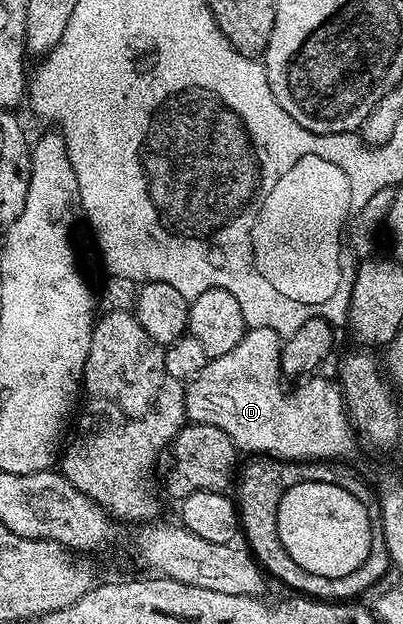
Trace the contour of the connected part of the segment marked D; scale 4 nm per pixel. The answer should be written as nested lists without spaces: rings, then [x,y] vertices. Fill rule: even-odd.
[[[252,327],[247,330],[246,336],[240,341],[240,345],[228,349],[228,353],[224,353],[220,357],[207,361],[204,369],[200,369],[200,373],[196,373],[196,377],[185,384],[186,417],[191,423],[216,425],[216,429],[224,429],[224,433],[228,433],[228,437],[232,437],[234,446],[242,453],[254,451],[250,453],[258,457],[277,457],[291,461],[338,461],[343,458],[341,455],[350,455],[353,453],[356,432],[350,422],[349,415],[346,414],[346,402],[342,396],[341,386],[333,378],[330,378],[331,380],[314,378],[318,377],[307,378],[305,381],[299,382],[302,384],[295,391],[286,392],[286,387],[282,384],[284,382],[284,376],[282,374],[282,339],[272,329]]]

